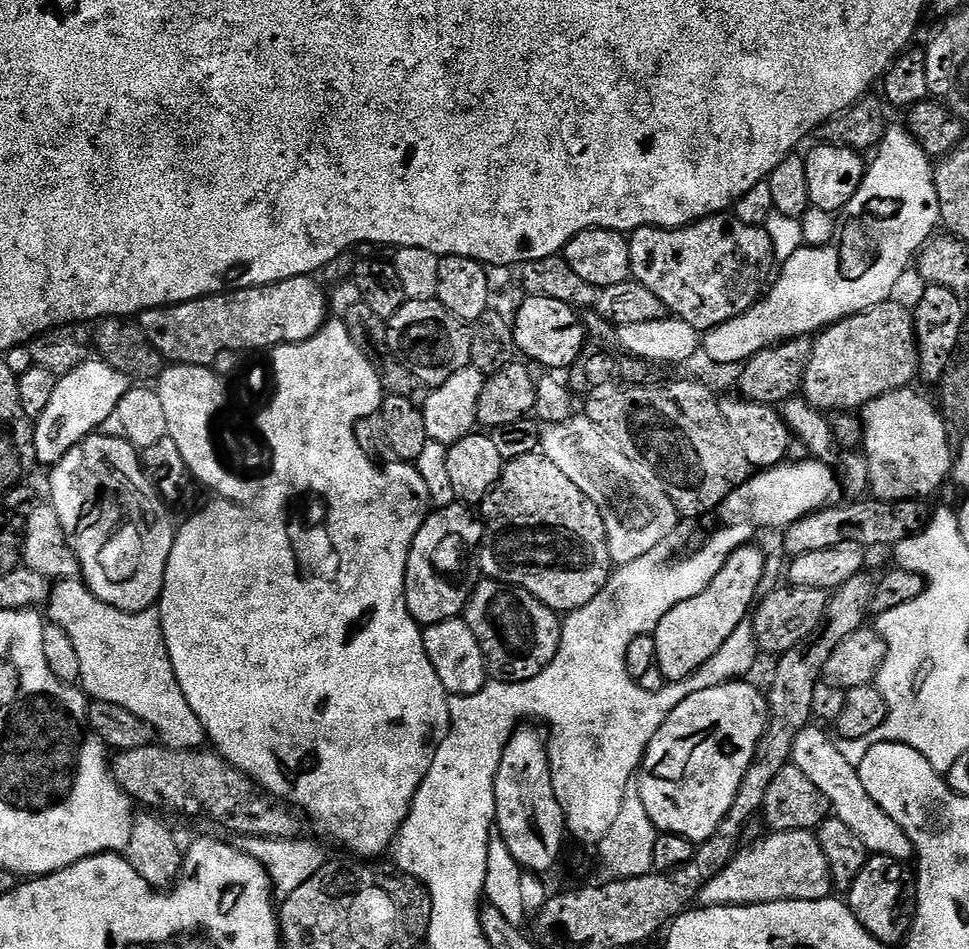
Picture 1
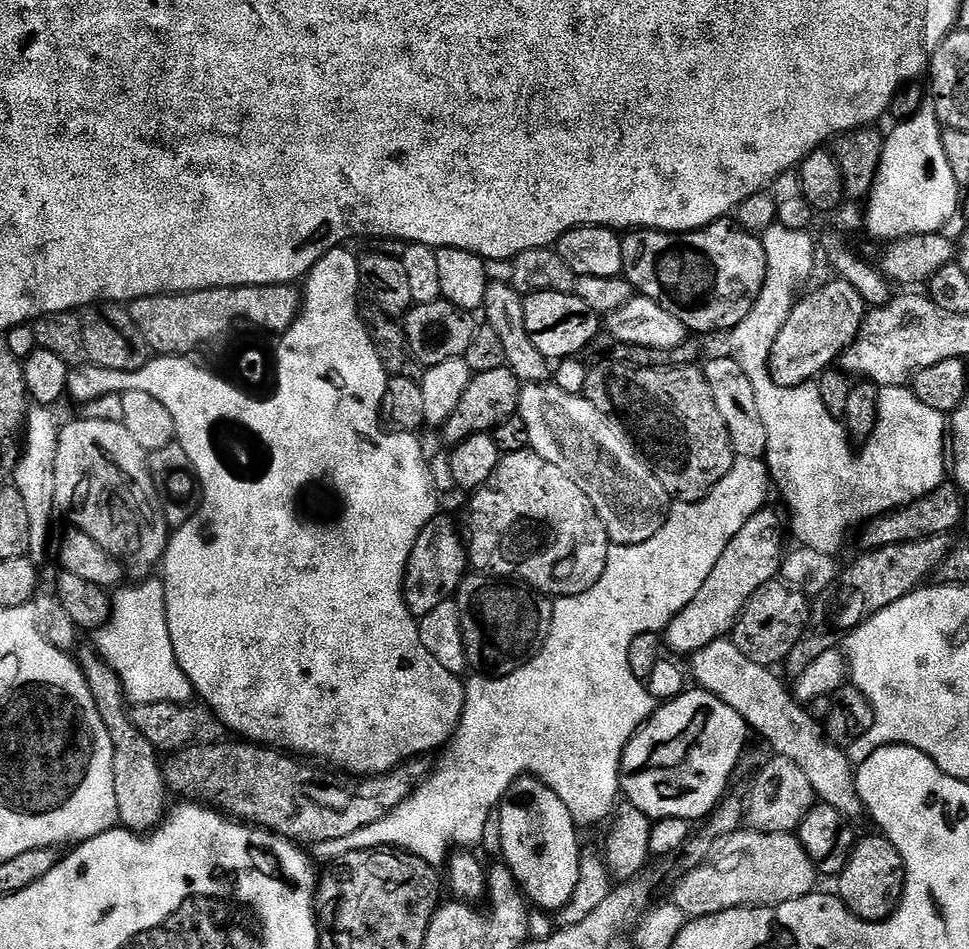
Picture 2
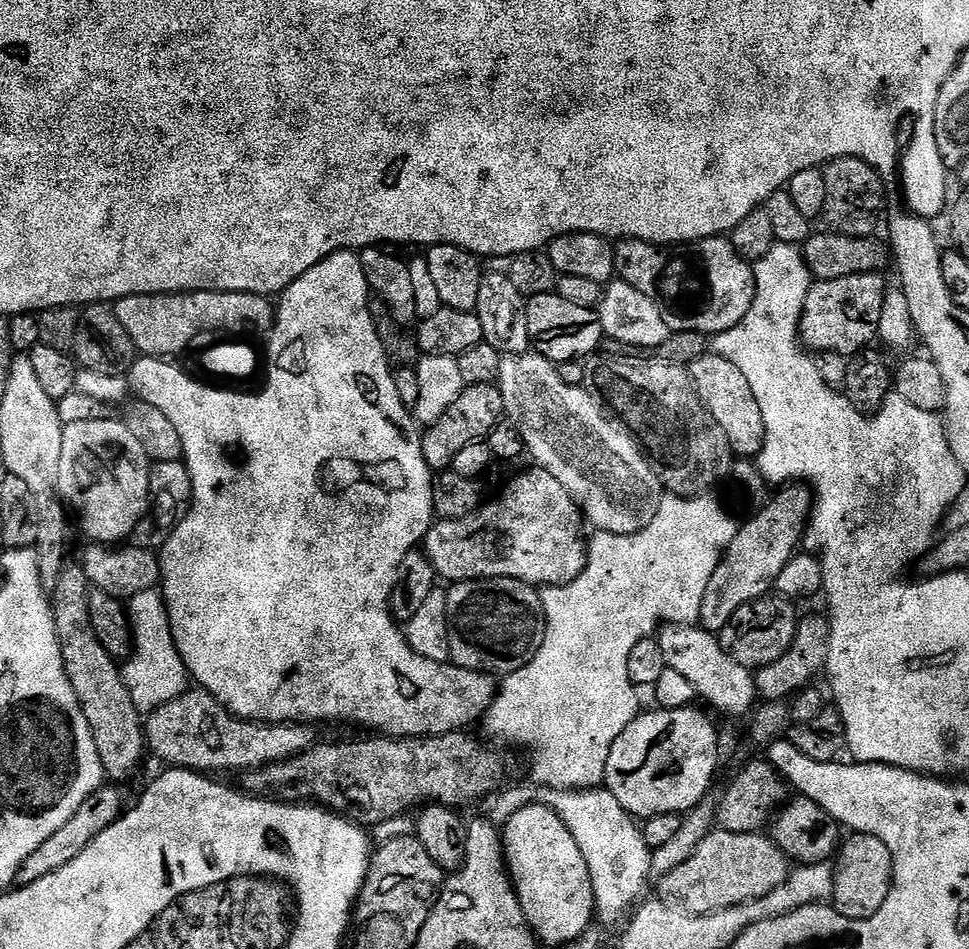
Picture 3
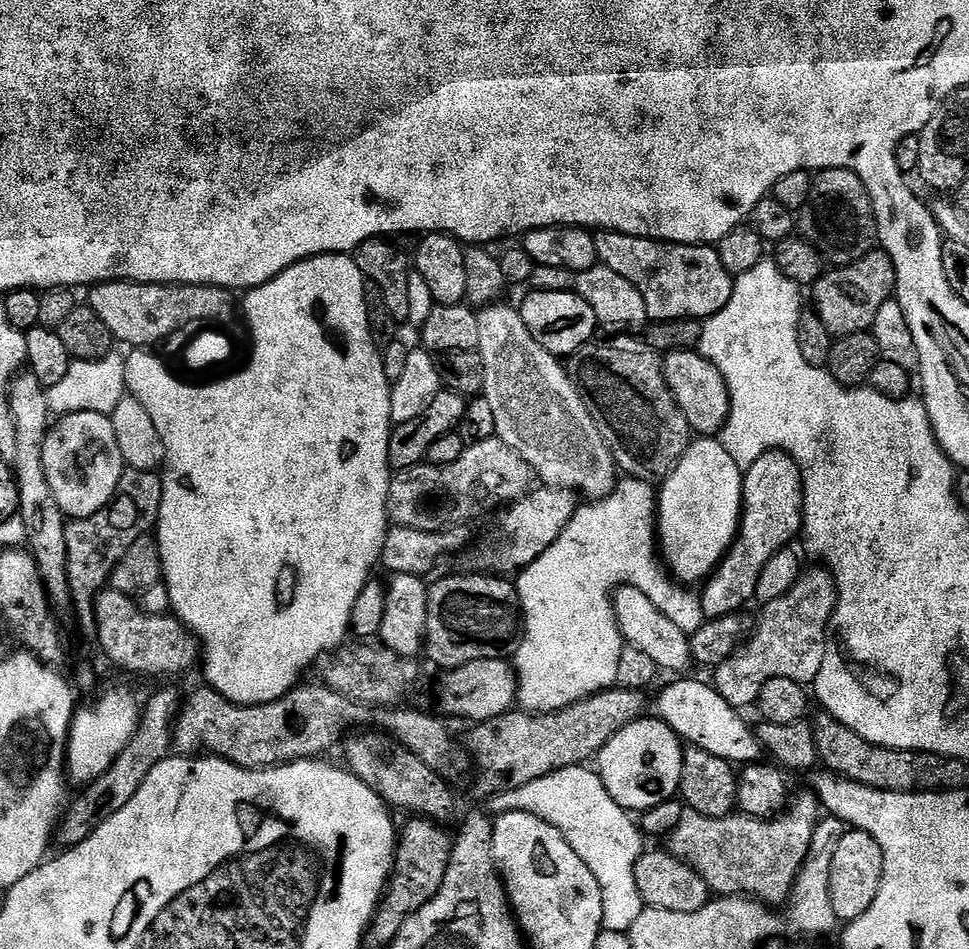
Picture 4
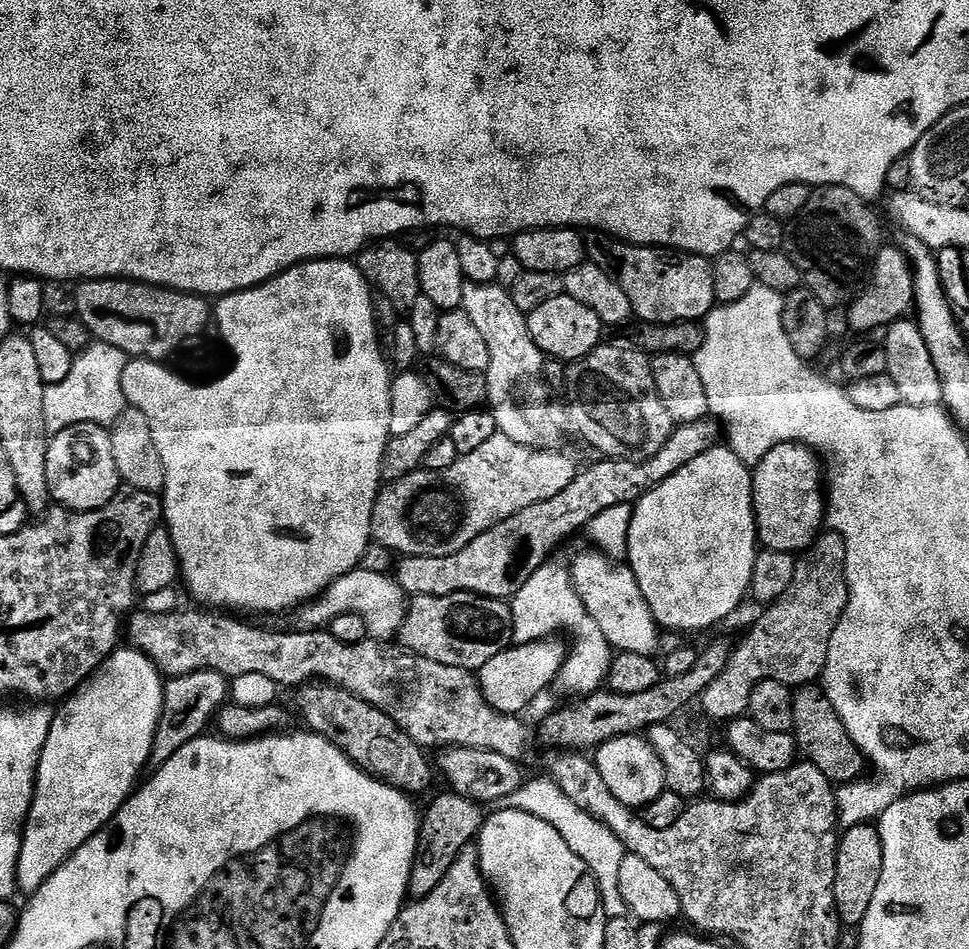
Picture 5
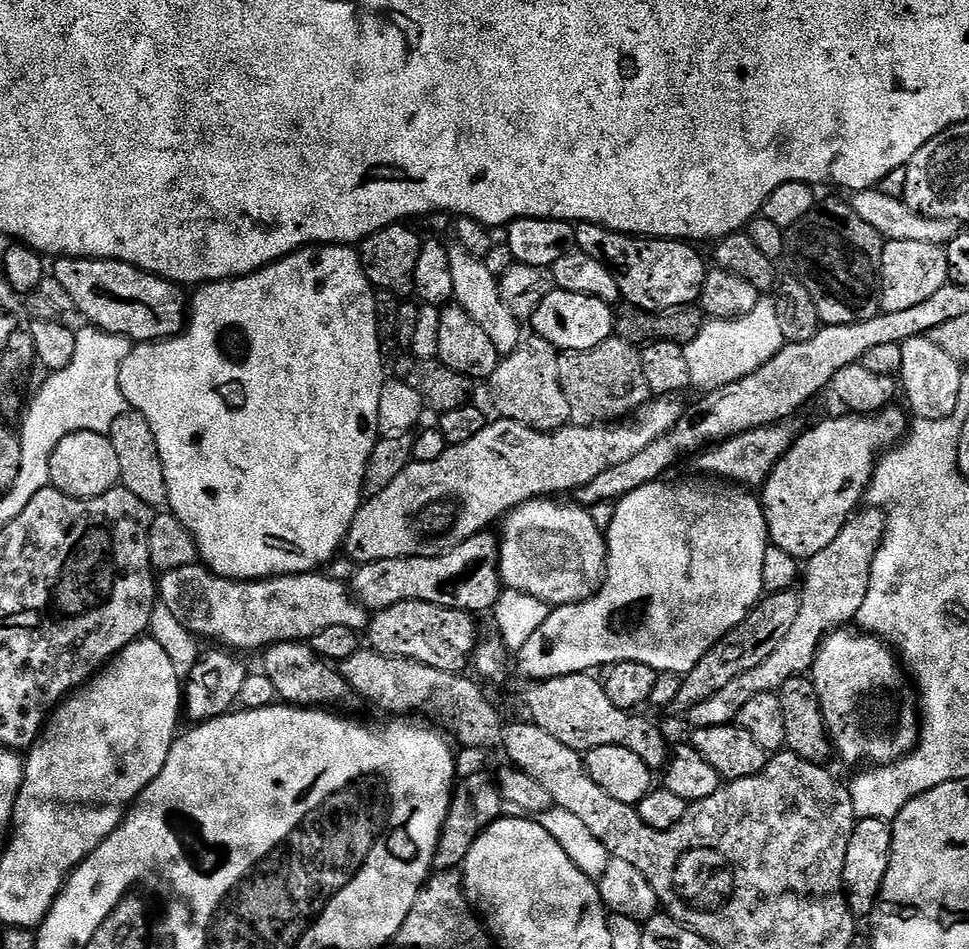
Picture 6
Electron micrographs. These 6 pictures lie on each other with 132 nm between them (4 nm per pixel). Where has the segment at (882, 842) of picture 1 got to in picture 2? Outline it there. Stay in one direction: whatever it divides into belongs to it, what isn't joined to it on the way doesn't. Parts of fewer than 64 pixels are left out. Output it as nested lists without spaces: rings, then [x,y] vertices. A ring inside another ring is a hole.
[[[728,638],[715,640],[710,642],[710,646],[693,652],[690,663],[691,679],[693,676],[703,691],[714,694],[726,702],[726,706],[733,708],[753,733],[761,732],[775,755],[790,758],[792,764],[797,764],[802,774],[810,778],[810,786],[814,786],[817,797],[823,803],[837,808],[845,818],[861,815],[854,768],[847,755],[829,742],[821,725],[805,707],[793,702],[789,689],[788,692],[784,689],[783,682],[775,676],[772,668],[750,662],[750,658],[746,658],[746,654],[742,654],[742,650],[738,650],[738,646],[734,646]]]

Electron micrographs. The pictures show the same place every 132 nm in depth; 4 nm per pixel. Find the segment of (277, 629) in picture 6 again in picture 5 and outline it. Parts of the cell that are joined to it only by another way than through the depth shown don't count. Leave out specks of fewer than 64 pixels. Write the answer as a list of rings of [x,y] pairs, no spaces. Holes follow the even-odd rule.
[[[361,566],[350,574],[338,578],[315,600],[303,605],[295,613],[295,616],[297,615],[295,627],[302,632],[324,630],[331,625],[334,618],[338,618],[338,614],[358,614],[362,622],[366,622],[366,630],[371,639],[388,642],[399,637],[409,603],[409,597],[402,586],[391,575],[371,572]]]

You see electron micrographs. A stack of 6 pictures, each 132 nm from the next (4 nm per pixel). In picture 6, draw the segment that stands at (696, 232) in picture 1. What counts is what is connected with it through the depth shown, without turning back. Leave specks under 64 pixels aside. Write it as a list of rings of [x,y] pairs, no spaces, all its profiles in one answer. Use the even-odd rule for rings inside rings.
[[[580,222],[575,225],[575,229],[575,247],[590,254],[590,258],[602,262],[602,266],[614,274],[614,282],[618,282],[618,290],[627,303],[642,310],[661,312],[699,301],[710,268],[704,265],[703,258],[692,249],[695,247],[691,243],[630,236],[626,232],[604,228],[601,224]]]

